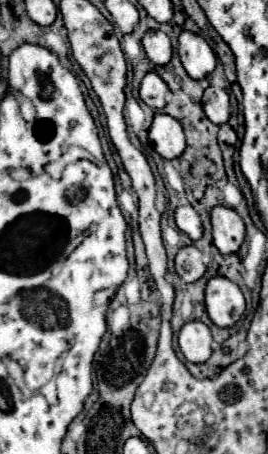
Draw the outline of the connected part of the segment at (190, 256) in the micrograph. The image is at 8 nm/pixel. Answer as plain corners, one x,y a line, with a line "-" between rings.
195,245
181,247
175,257
175,269
185,283
195,283
197,279
201,279
205,273
201,251

